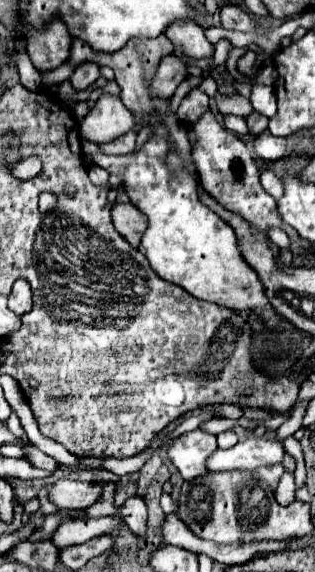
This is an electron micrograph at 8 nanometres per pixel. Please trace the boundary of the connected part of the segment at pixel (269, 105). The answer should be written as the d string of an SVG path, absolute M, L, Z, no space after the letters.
M254 86L250 102L252 102L252 108L256 112L260 112L262 116L266 116L266 118L276 116L276 98L274 98L274 90L270 86Z

